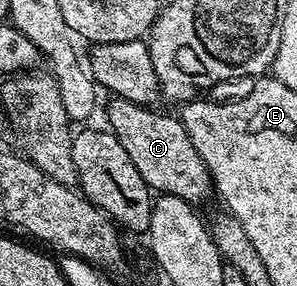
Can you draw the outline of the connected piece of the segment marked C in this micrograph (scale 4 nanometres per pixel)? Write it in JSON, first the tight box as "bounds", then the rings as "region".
{"bounds":[106,97,214,204],"region":[[[115,97],[113,101],[106,110],[109,129],[120,140],[120,144],[124,144],[124,152],[128,152],[132,164],[136,164],[136,172],[144,176],[151,191],[180,196],[191,204],[199,204],[212,194],[214,182],[181,120],[157,114],[157,109],[138,106],[123,98]]]}

